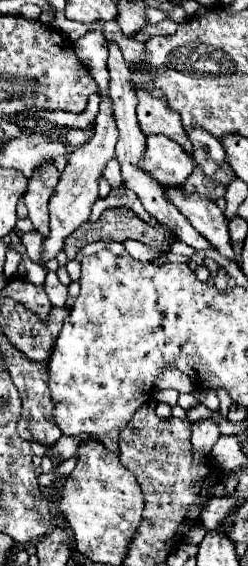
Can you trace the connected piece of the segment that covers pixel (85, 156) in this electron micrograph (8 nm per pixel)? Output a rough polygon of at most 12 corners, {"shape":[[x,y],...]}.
{"shape":[[101,95],[93,137],[69,153],[49,201],[39,263],[89,219],[97,179],[115,157],[117,127]]}

